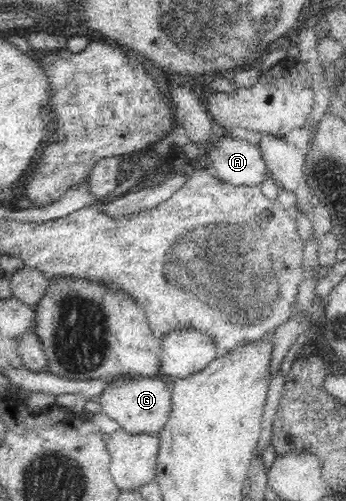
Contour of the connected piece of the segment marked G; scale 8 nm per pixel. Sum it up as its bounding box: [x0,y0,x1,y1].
[98,376,171,435]

